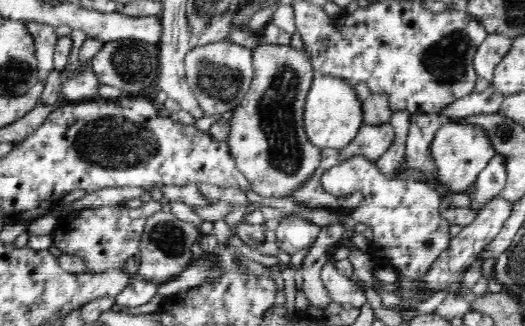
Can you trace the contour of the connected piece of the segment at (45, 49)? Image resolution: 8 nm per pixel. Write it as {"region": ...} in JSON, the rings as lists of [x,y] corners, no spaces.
{"region":[[[30,21],[26,23],[26,28],[34,37],[39,63],[39,81],[44,82],[53,70],[54,52],[58,41],[55,35],[55,27],[50,26],[50,23]]]}

